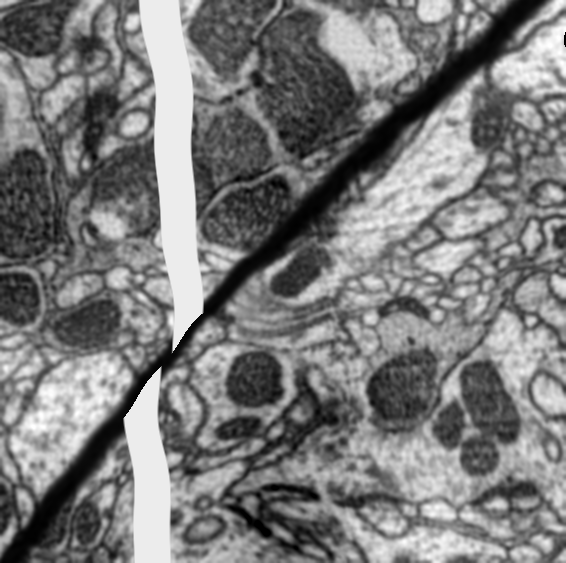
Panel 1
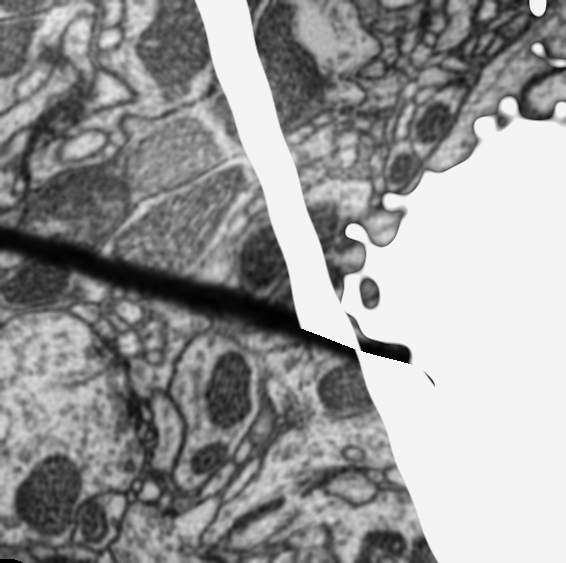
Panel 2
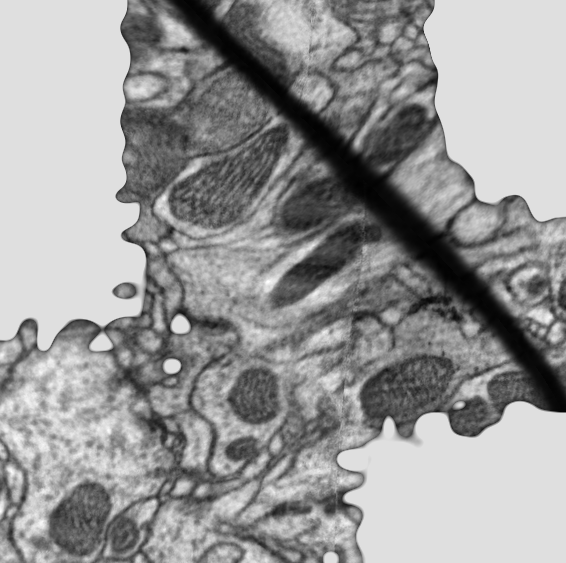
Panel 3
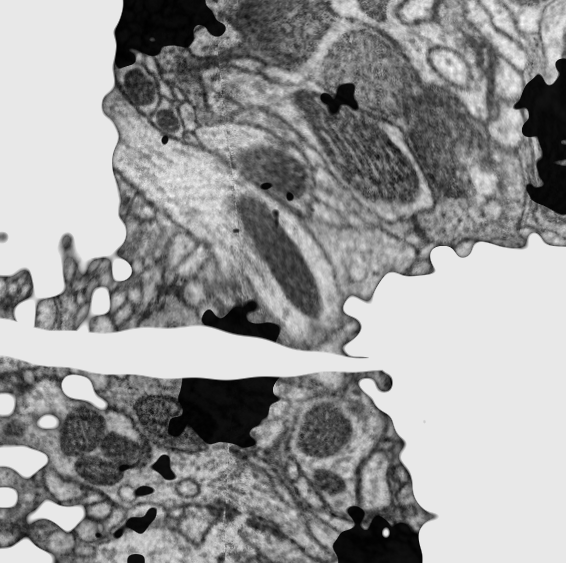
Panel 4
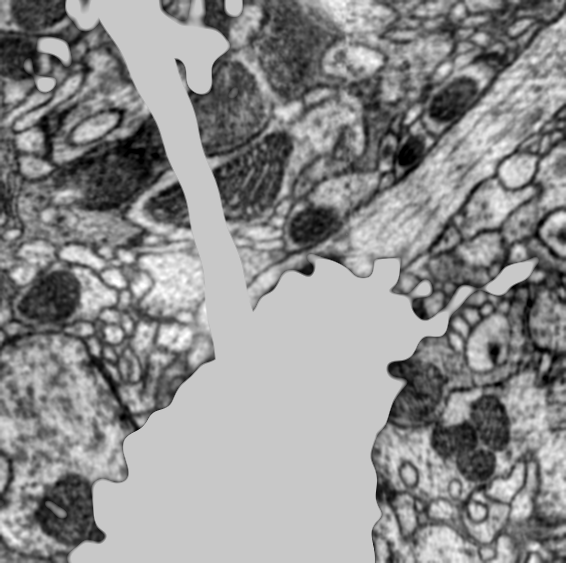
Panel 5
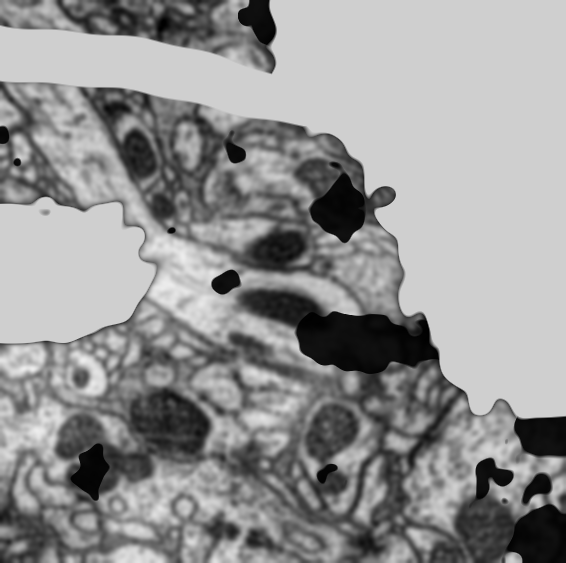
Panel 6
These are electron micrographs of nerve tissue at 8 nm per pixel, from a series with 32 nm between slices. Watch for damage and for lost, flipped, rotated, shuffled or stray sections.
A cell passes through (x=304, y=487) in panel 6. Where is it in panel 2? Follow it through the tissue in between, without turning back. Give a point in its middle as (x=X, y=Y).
(x=223, y=477)

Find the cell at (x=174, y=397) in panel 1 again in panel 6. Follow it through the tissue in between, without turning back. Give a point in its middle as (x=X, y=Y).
(x=373, y=488)

